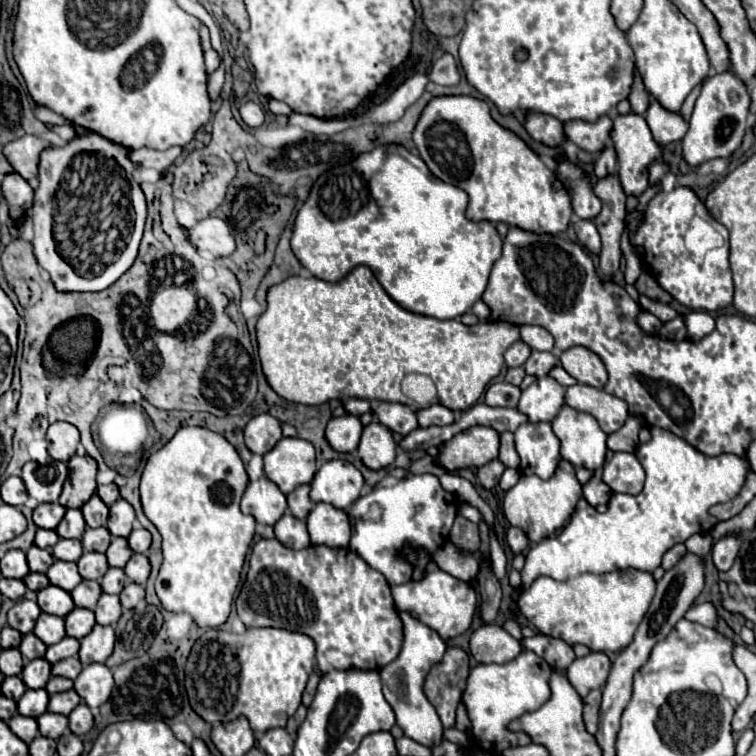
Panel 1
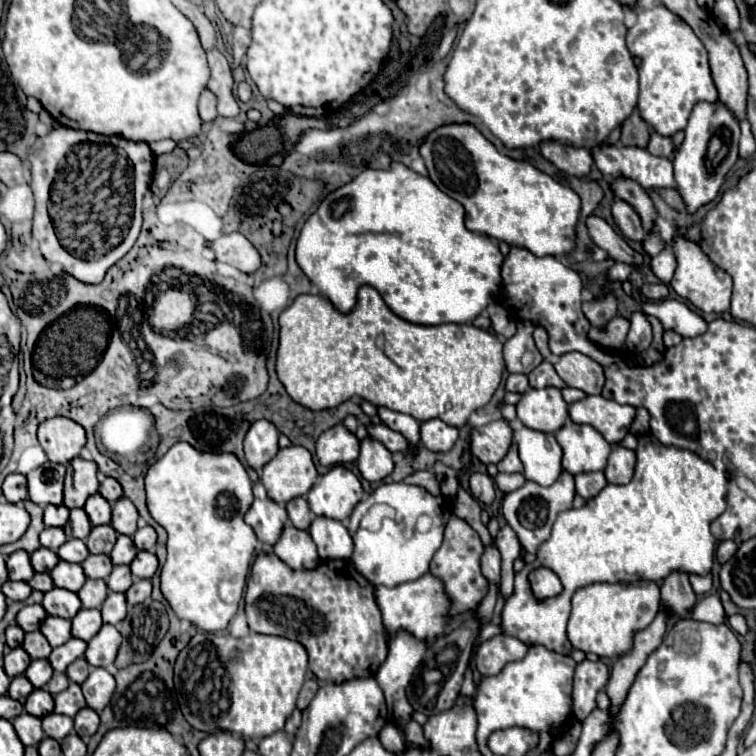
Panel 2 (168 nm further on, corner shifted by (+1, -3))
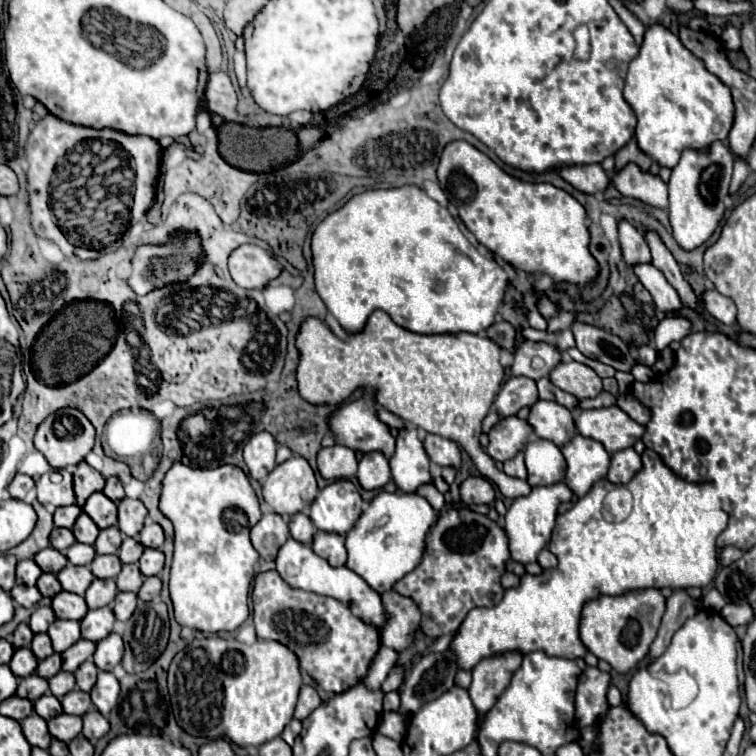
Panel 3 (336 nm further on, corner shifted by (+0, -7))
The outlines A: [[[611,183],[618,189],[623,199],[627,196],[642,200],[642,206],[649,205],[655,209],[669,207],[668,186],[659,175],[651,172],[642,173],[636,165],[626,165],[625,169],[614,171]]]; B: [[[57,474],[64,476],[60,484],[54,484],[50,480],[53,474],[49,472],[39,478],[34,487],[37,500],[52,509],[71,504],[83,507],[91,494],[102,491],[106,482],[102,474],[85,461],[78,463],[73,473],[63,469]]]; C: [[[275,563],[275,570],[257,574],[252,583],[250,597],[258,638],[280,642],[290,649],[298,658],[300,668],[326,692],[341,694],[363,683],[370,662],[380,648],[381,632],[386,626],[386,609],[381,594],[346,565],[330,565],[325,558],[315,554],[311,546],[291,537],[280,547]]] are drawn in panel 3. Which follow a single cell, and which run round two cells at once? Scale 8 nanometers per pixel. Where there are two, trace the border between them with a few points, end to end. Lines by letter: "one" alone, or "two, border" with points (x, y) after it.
A: one
B: two, border (73, 473), (72, 489), (75, 494), (75, 503)
C: two, border (276, 569), (290, 586), (334, 597), (355, 617), (372, 625), (380, 633)

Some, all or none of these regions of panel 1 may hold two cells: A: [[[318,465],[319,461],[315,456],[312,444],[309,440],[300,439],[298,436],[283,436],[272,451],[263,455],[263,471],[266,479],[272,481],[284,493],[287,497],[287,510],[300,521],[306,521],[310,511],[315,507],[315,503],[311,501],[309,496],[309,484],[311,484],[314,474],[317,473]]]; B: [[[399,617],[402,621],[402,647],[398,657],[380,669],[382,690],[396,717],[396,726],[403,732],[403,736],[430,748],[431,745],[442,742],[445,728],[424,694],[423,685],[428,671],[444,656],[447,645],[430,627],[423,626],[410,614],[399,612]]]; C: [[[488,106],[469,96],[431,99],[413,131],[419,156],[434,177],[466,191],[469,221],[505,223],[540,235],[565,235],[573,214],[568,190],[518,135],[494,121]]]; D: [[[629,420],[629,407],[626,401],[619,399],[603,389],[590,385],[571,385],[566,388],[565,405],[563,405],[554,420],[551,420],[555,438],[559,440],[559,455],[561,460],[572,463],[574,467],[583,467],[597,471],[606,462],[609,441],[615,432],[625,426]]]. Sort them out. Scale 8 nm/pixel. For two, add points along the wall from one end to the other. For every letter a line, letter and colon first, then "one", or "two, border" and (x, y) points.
A: two, border (308, 485), (300, 484), (285, 495)
B: one
C: one
D: two, border (565, 405), (589, 414), (609, 437)

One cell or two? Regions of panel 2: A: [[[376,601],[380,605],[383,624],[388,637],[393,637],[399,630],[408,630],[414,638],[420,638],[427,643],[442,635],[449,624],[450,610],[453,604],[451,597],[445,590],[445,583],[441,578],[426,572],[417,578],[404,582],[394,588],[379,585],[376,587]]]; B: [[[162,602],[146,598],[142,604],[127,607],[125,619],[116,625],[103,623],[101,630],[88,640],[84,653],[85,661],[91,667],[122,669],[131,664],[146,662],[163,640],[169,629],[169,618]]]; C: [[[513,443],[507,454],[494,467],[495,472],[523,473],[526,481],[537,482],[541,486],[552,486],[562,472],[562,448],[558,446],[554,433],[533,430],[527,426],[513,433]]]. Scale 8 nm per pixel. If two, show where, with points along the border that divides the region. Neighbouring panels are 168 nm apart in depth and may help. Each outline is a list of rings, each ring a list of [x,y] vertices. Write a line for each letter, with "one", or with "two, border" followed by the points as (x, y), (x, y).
A: one
B: two, border (115, 625), (114, 627), (120, 633), (121, 640), (112, 666)
C: two, border (513, 443), (517, 446), (517, 455), (522, 464), (523, 472)

